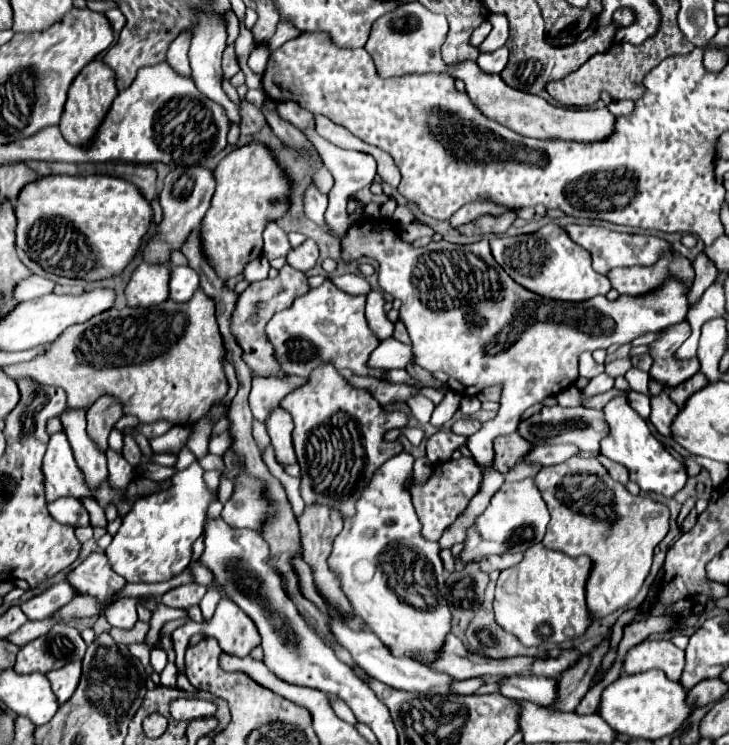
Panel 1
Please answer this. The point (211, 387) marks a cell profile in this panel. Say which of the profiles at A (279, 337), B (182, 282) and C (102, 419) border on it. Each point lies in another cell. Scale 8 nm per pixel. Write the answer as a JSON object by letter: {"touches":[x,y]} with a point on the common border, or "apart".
{"A":"apart","B":{"touches":[183,302]},"C":{"touches":[111,397]}}

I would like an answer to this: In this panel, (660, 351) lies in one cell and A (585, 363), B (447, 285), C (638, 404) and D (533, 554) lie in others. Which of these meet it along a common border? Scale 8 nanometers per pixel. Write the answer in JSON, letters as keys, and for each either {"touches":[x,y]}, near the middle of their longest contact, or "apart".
{"A":"apart","B":{"touches":[671,324]},"C":"apart","D":"apart"}

